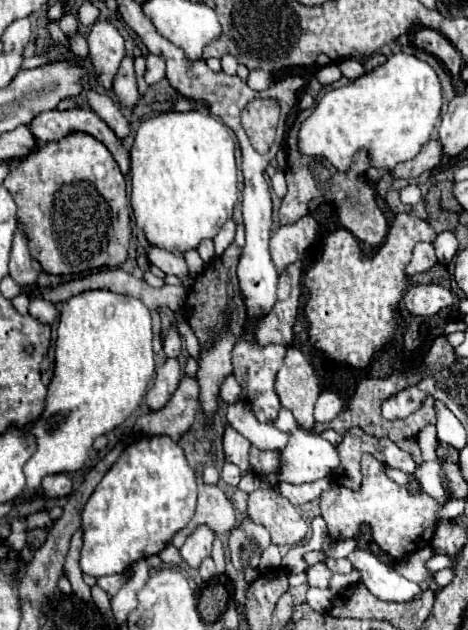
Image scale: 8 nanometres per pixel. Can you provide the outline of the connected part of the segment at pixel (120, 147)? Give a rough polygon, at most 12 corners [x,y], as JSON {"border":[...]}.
{"border":[[90,109],[44,111],[28,129],[42,143],[70,131],[102,141],[124,175],[122,139]]}

